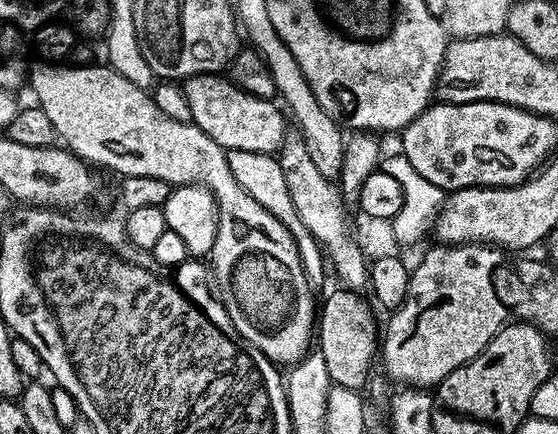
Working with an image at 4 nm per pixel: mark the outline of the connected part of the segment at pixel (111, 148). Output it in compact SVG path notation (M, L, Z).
M45 63L39 67L33 67L30 72L30 88L32 84L35 103L46 112L63 147L76 159L97 169L109 168L117 172L120 178L160 179L171 186L203 186L212 193L220 211L217 238L210 257L212 272L216 275L214 284L218 289L218 299L224 303L241 338L266 354L269 360L280 366L290 366L302 360L309 353L308 343L311 340L313 343L314 329L318 324L317 293L307 278L290 230L238 184L228 165L229 153L197 124L167 117L145 89L134 86L134 82L116 73L112 67L82 68Z

